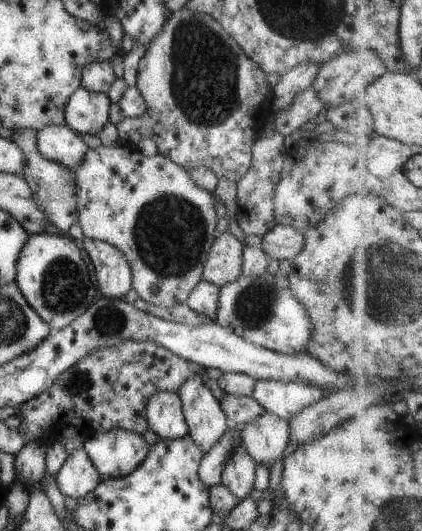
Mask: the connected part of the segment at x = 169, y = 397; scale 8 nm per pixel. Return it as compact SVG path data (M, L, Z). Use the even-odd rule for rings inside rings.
M155 392L149 396L143 416L147 428L160 439L179 440L188 433L181 401L173 392Z

